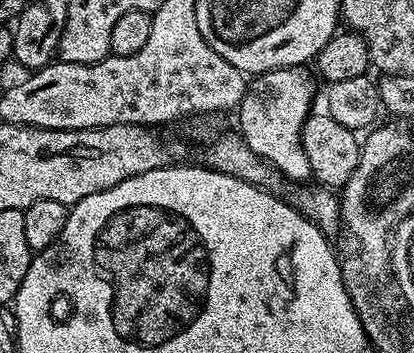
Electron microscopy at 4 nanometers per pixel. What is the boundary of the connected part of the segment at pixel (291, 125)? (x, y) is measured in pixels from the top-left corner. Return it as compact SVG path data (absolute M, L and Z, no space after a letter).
M281 66L278 70L267 70L250 79L237 107L238 133L257 157L268 162L292 184L303 184L311 178L309 156L305 156L301 132L308 114L313 110L311 101L315 98L314 81L316 79L312 71L303 66Z

